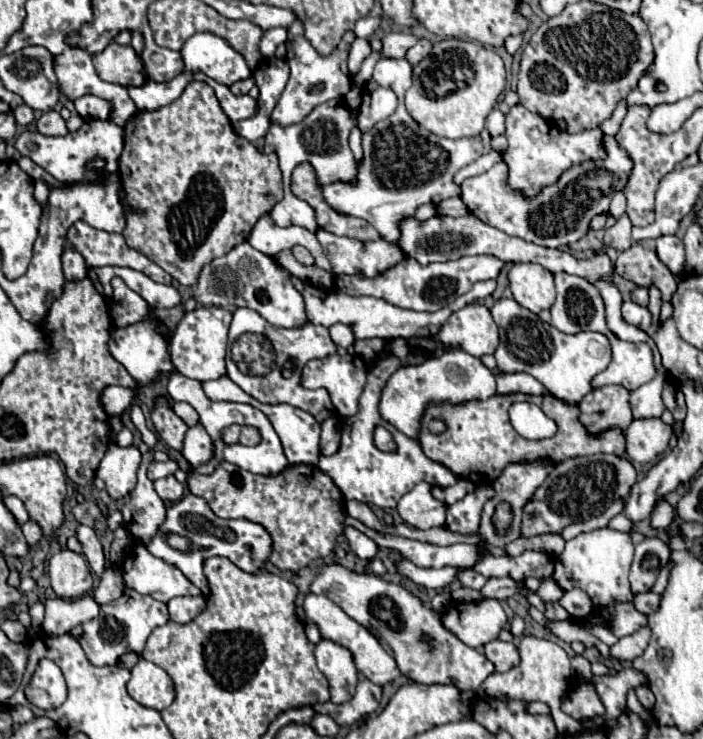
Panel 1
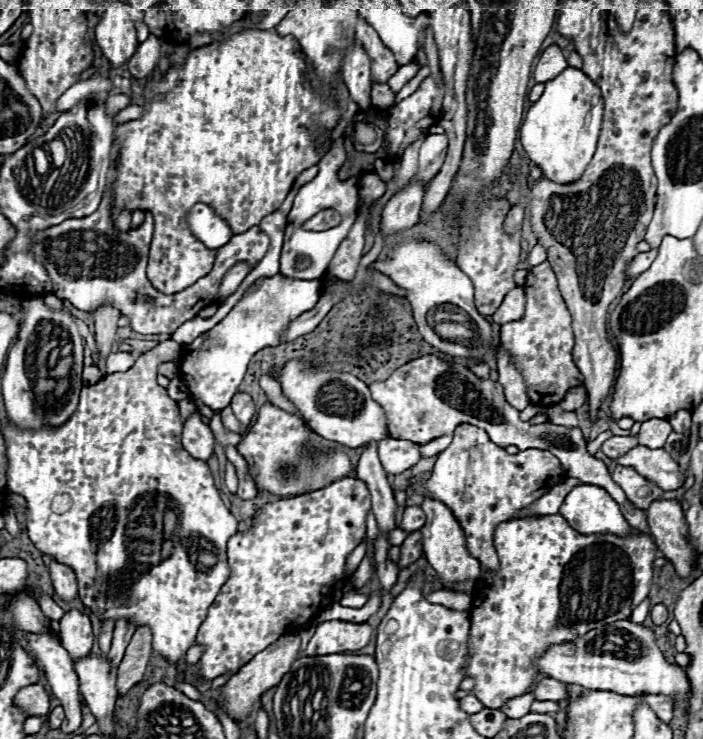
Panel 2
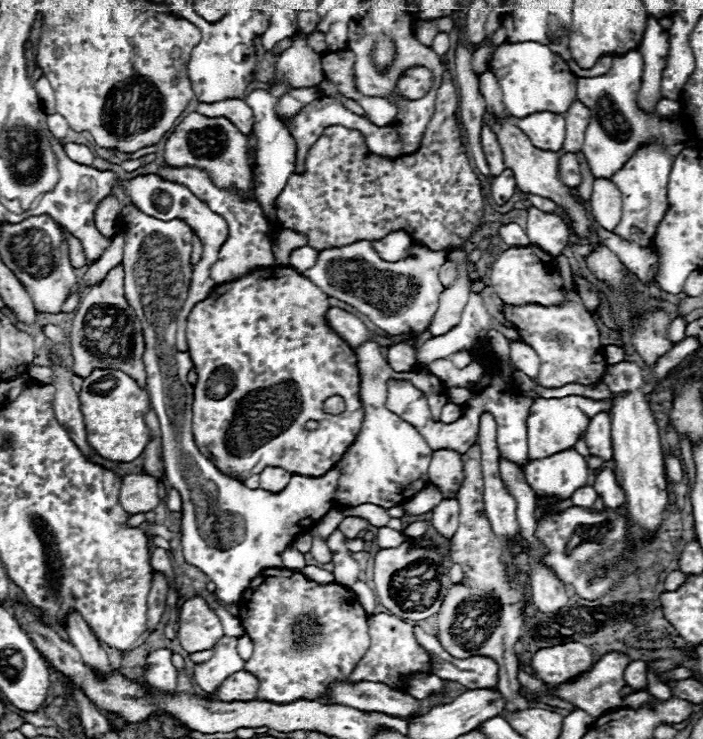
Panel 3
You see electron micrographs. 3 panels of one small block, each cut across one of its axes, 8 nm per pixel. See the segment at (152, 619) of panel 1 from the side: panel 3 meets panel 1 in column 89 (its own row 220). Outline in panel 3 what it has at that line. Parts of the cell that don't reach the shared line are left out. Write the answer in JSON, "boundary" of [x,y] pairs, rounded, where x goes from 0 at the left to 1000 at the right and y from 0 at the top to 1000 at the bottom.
{"boundary":[[[919,195],[902,206],[902,211],[876,233],[868,238],[868,244],[876,249],[876,254],[885,263],[885,298],[879,309],[873,311],[890,325],[902,325],[913,333],[927,330],[933,303],[942,298],[950,273],[947,273],[947,252],[950,252],[950,235],[956,227],[956,211],[947,200],[936,200],[930,195]]]}

